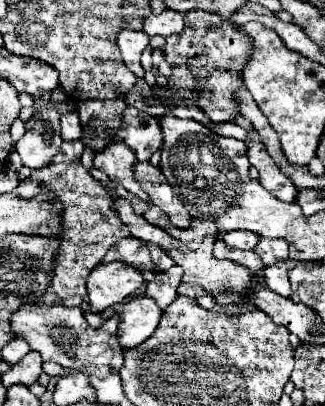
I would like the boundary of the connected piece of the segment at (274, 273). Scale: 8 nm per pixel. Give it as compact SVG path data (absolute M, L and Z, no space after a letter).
M279 262L279 264L273 264L273 266L267 266L263 270L263 278L265 278L265 284L281 294L281 296L291 296L291 288L289 288L289 278L287 278L287 264L285 262Z

